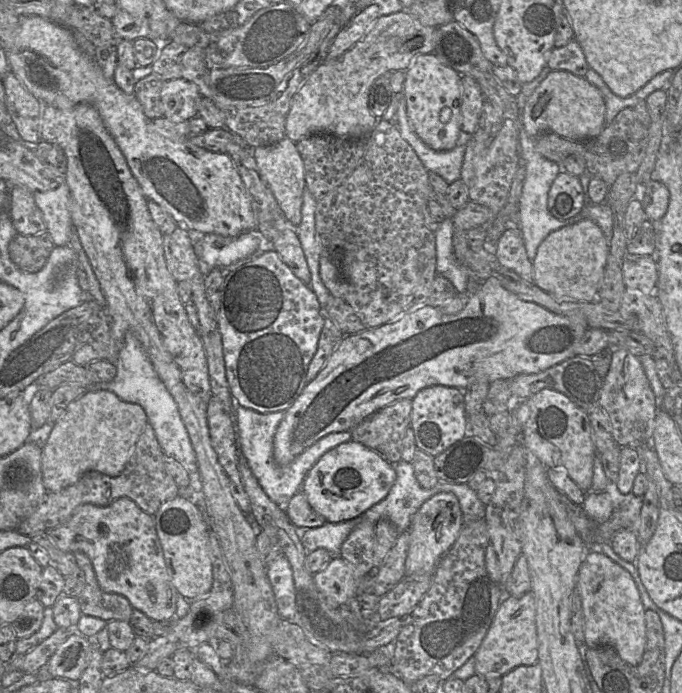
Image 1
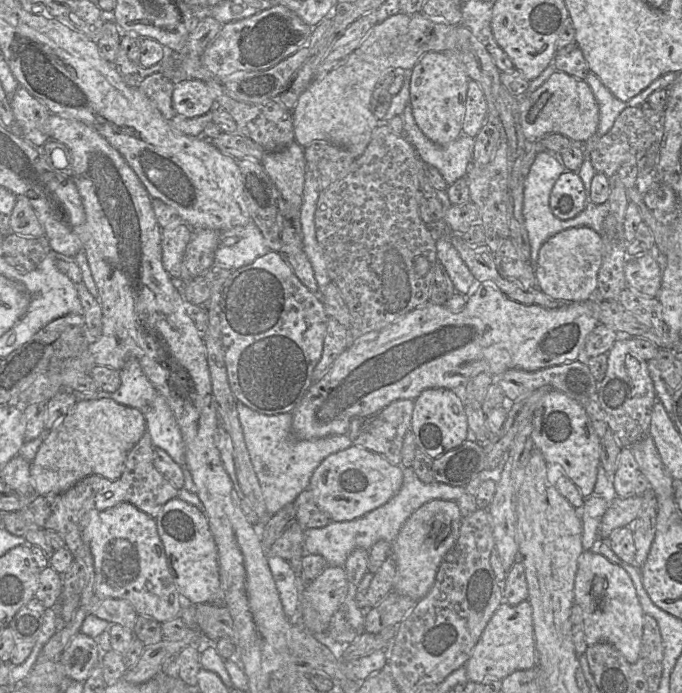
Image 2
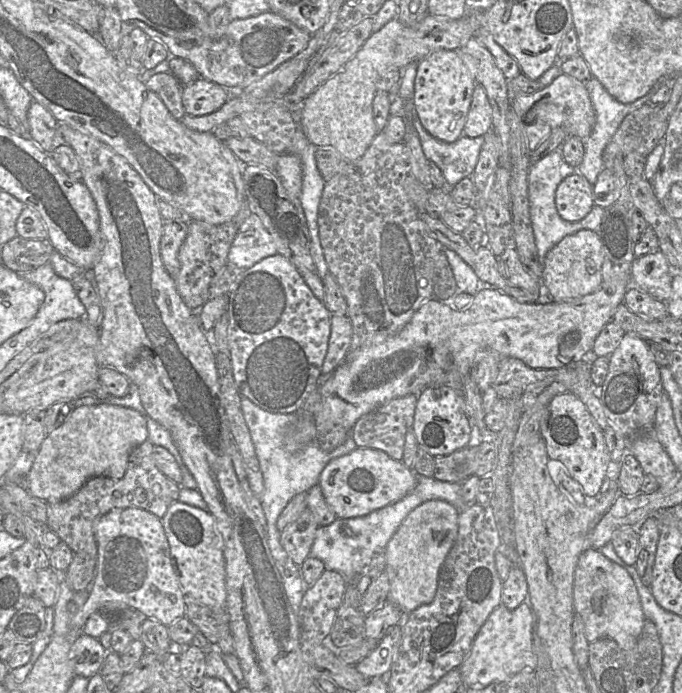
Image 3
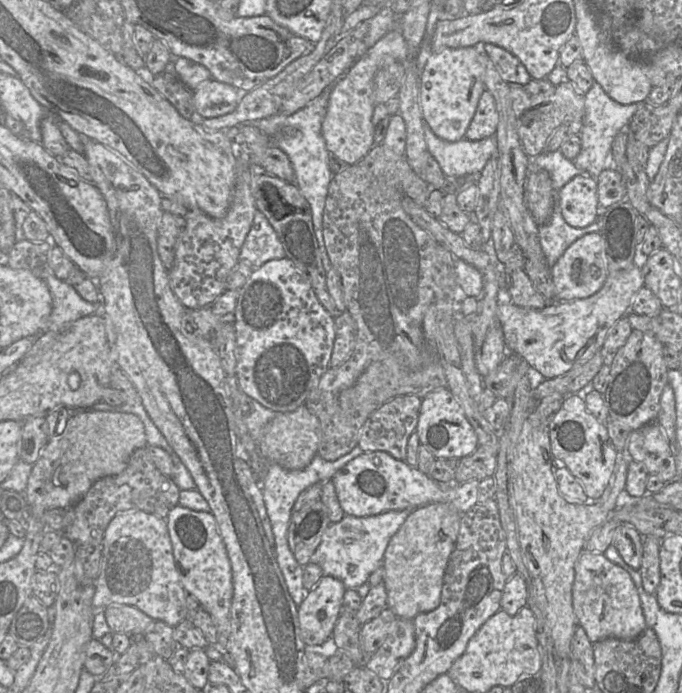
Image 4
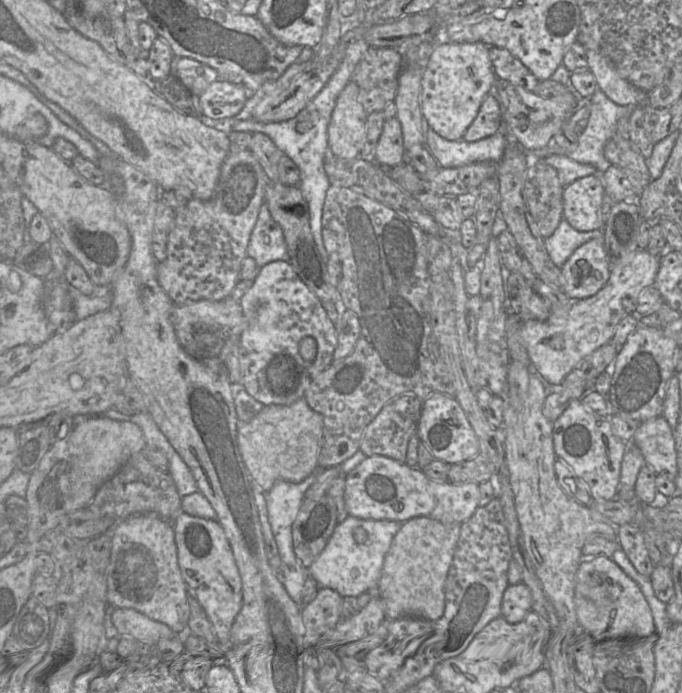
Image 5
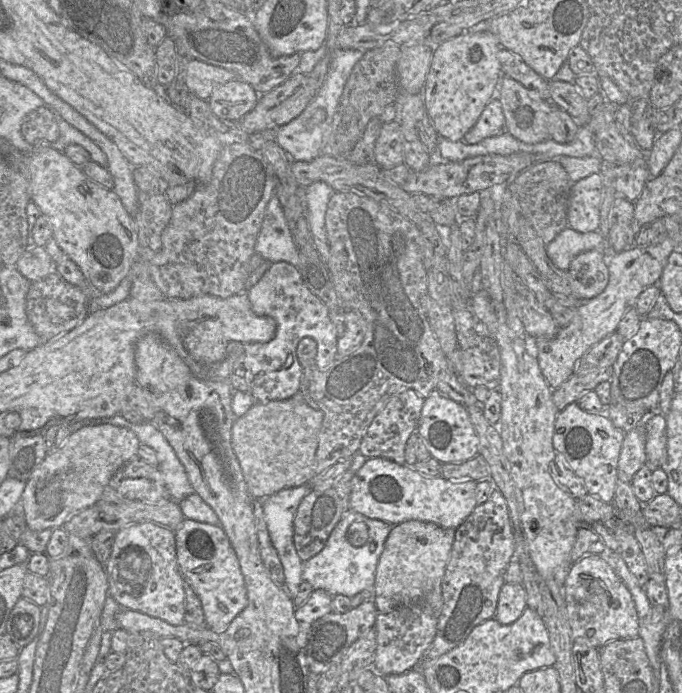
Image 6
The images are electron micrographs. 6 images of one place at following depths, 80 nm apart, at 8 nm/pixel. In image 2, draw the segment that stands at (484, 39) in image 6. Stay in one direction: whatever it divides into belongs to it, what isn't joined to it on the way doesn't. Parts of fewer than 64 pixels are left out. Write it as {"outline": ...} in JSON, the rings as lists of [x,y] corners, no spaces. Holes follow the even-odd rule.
{"outline":[[[442,52],[424,54],[411,70],[409,105],[412,115],[419,129],[433,143],[446,146],[462,134],[470,80],[463,66]]]}

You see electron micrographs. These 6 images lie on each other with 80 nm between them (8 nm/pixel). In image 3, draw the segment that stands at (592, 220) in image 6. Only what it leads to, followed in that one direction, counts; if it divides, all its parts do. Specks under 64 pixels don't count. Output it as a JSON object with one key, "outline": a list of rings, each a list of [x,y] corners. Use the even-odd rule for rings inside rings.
{"outline":[[[574,173],[559,184],[555,204],[559,216],[564,221],[578,222],[594,206],[593,185],[581,174]]]}

